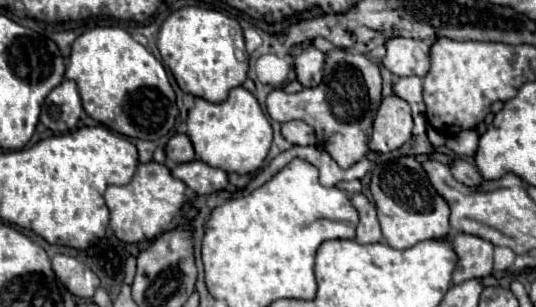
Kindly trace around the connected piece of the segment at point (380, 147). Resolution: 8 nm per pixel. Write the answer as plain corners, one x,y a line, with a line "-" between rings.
389,95
375,115
369,149
375,153
391,153
411,139
411,129
413,119
409,103
401,101
397,95

